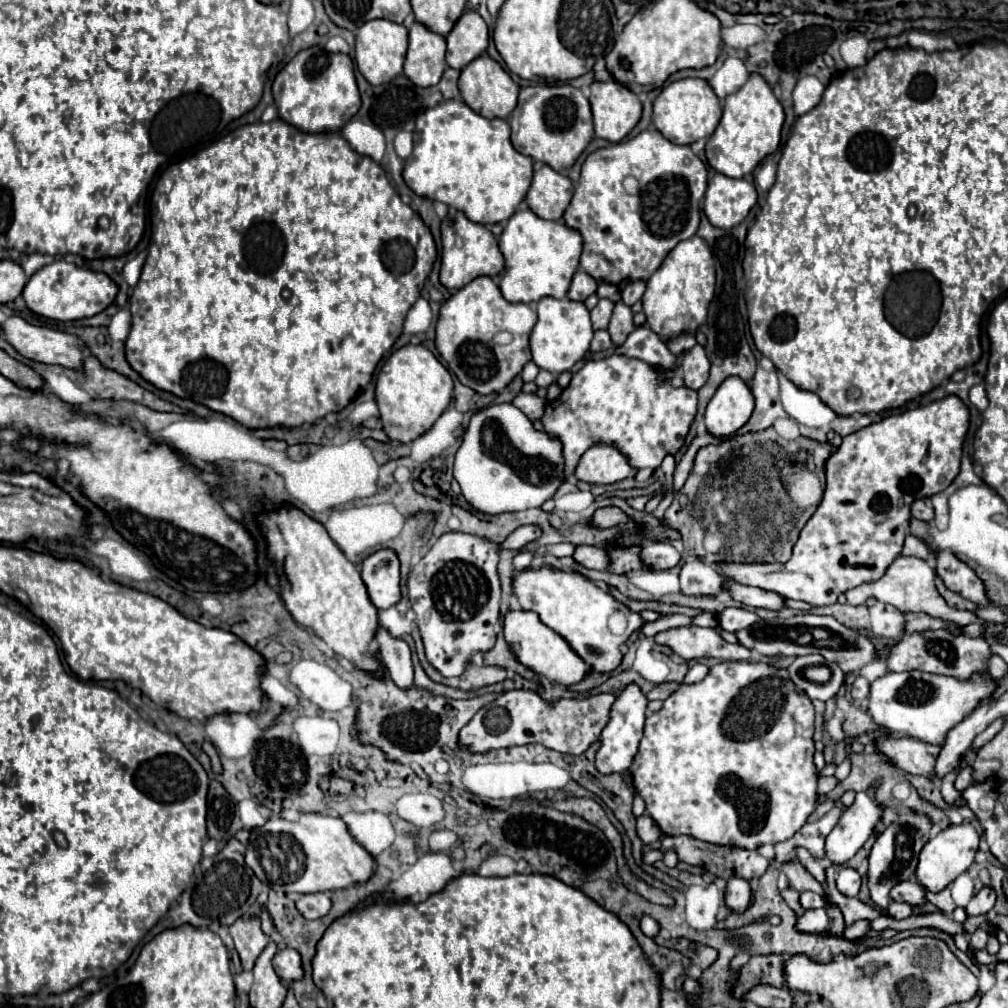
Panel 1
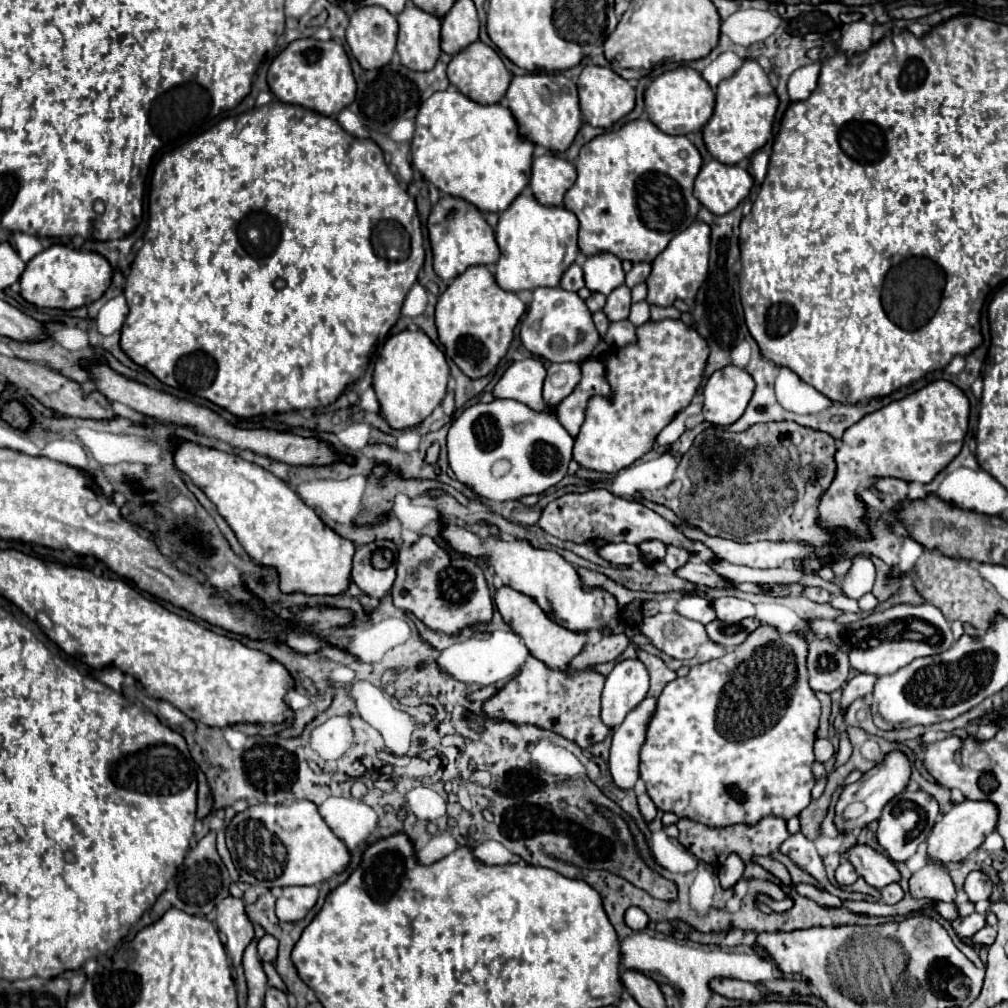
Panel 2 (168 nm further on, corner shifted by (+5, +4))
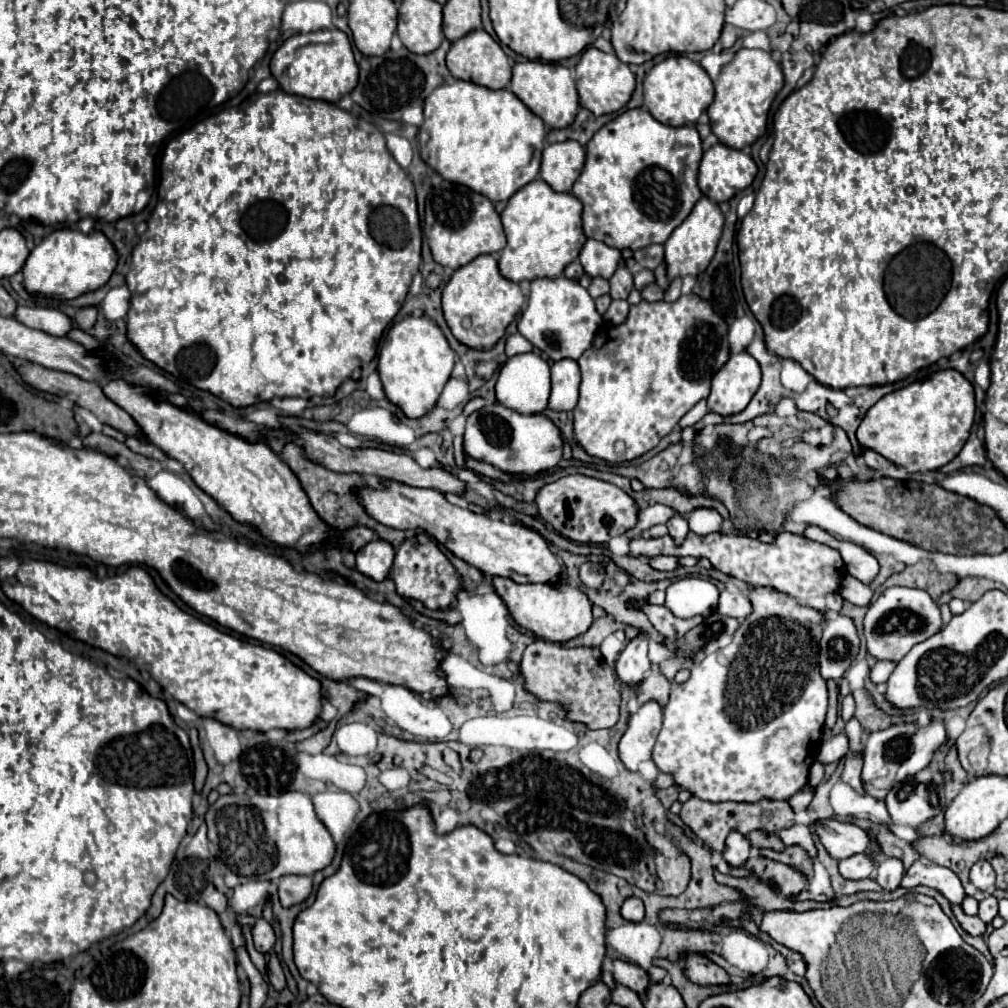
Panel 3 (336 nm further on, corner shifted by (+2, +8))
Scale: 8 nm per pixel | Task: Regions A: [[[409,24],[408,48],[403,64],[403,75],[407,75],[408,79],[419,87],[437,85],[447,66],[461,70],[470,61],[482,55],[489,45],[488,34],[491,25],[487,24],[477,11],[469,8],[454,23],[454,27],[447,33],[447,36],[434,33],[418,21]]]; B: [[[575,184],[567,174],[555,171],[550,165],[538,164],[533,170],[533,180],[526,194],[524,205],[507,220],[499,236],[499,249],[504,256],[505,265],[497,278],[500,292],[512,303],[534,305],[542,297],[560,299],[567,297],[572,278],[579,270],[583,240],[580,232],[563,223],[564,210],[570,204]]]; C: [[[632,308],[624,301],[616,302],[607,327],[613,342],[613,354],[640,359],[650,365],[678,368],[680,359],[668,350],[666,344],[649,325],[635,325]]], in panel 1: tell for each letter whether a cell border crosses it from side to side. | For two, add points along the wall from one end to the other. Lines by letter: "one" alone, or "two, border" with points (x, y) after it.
A: two, border (445, 36), (446, 49), (444, 60), (447, 65)
B: two, border (524, 206), (531, 208), (542, 217), (562, 220)
C: two, border (637, 326), (620, 344), (614, 347)

